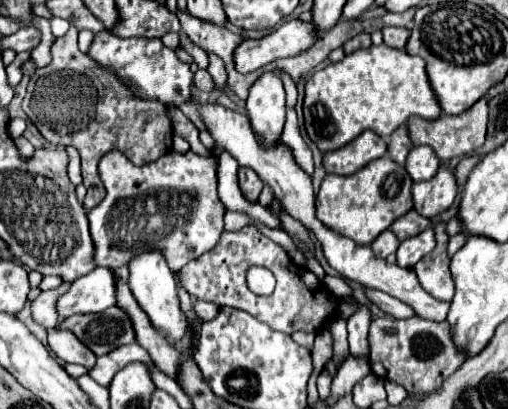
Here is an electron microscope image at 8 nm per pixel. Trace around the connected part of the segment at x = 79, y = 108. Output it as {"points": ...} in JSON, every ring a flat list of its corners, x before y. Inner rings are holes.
{"points":[[73,26,63,38,53,42,51,56,51,64,37,68,33,80,29,80,23,110,51,144,75,146,79,150,83,184,87,186,83,206,91,210,105,198,97,172,99,160,111,150,121,150,135,166,149,164,171,150,173,126,165,104,137,98,113,70,99,66,79,52,77,30]]}

